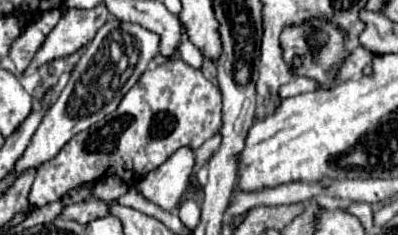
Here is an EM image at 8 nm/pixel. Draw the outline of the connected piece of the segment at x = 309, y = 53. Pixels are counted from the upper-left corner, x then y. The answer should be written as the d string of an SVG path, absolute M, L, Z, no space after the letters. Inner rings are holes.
M312 17L300 23L286 25L280 35L280 45L290 73L296 77L314 79L322 89L332 89L334 85L338 85L338 71L350 55L350 49L346 47L346 37L348 35L344 29L340 29L332 21L326 21L324 17ZM294 59L300 59L298 67L294 67Z

